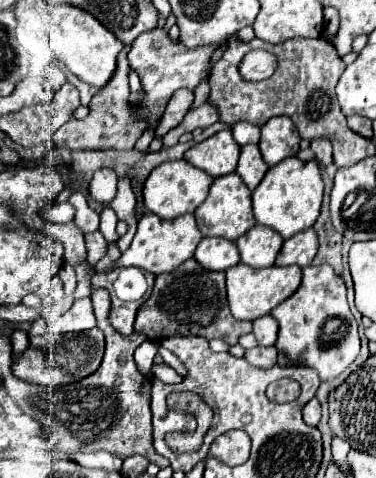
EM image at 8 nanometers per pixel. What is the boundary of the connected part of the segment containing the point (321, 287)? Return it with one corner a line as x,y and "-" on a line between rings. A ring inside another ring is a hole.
330,265
304,267
300,287
296,289
296,293
292,297
288,297
288,301
280,303
272,311
272,317
280,323
276,349
284,351
290,359
302,361
308,367
316,369
322,381
332,381
336,375
340,375
356,359
356,355
360,351
360,337
356,333
356,321
354,321
348,301
346,301
344,279
340,275
336,275
-
330,317
338,317
338,319
346,321
346,331
338,339
340,347
322,347
324,339
326,339
322,333
322,327
324,327
326,319
330,319

